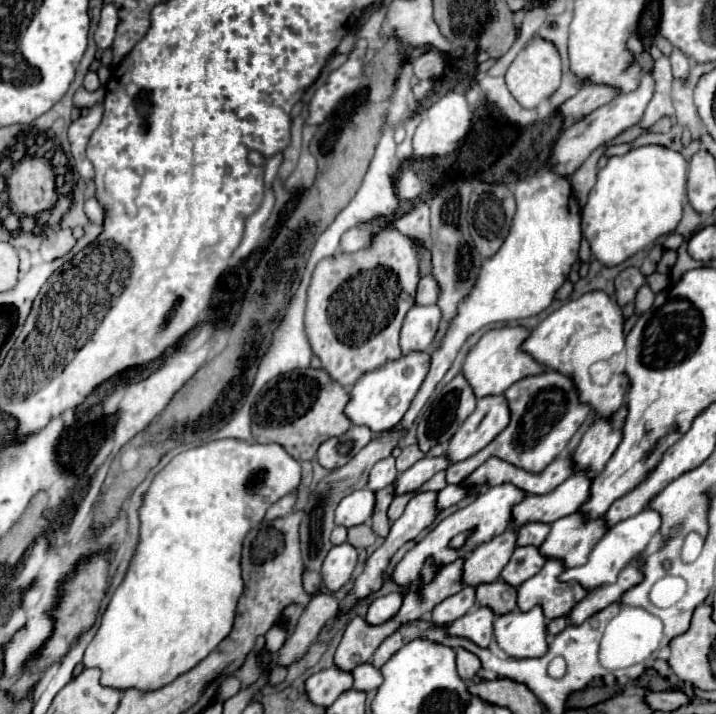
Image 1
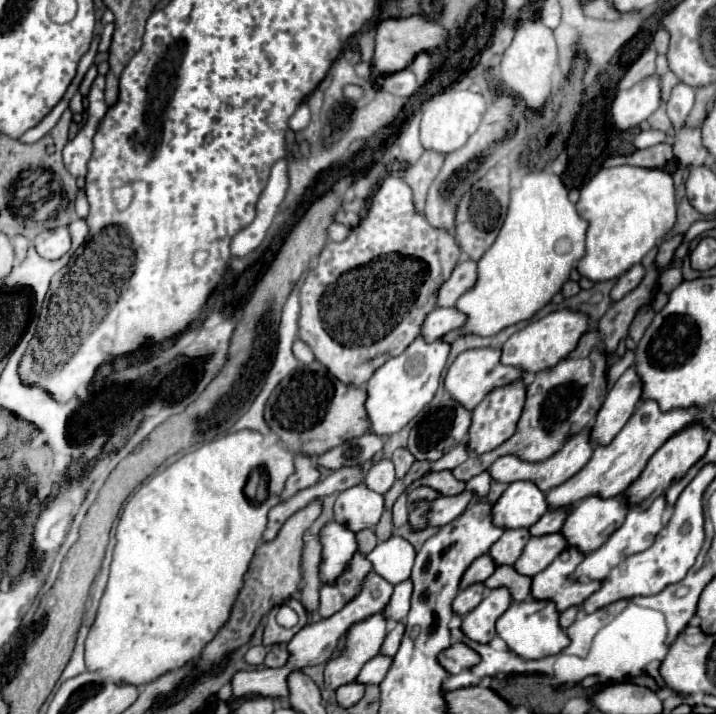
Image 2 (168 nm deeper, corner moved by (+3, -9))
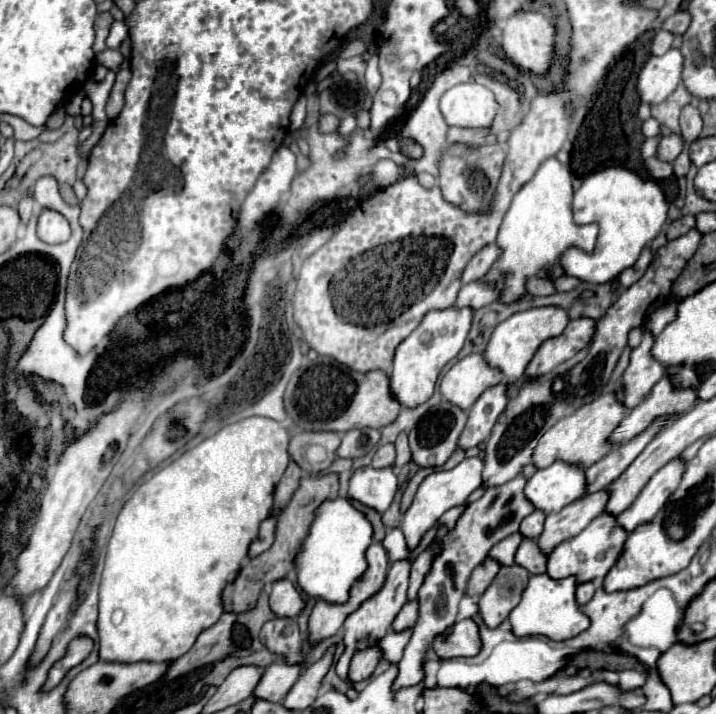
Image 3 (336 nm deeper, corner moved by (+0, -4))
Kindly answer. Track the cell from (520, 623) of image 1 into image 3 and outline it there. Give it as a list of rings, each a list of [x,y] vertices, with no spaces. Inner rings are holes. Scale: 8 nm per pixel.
[[[547,573],[531,575],[529,585],[523,591],[521,603],[509,613],[513,633],[517,637],[543,635],[543,637],[549,637],[553,641],[565,641],[565,639],[575,637],[581,631],[585,631],[591,621],[581,611],[577,599],[575,599],[575,589],[577,589],[577,579],[575,577],[551,579]]]

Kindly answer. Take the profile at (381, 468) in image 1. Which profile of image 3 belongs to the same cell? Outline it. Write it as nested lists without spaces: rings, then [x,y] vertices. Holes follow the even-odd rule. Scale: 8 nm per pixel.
[[[385,443],[385,445],[379,445],[375,455],[373,455],[373,467],[381,469],[381,467],[389,467],[395,463],[395,445],[393,443]]]

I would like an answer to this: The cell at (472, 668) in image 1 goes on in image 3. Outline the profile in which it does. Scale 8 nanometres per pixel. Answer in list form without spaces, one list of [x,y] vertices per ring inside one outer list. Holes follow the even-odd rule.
[[[463,619],[451,625],[443,635],[435,637],[433,649],[441,659],[473,657],[481,649],[479,627],[473,619]]]

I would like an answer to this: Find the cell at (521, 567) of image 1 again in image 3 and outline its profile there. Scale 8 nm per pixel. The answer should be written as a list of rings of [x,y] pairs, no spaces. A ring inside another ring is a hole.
[[[601,489],[597,493],[585,495],[569,505],[565,505],[557,513],[549,513],[545,521],[545,529],[537,541],[541,541],[541,549],[545,553],[551,553],[559,543],[567,541],[571,535],[577,535],[583,531],[597,515],[605,511],[605,505],[609,501],[609,491]]]

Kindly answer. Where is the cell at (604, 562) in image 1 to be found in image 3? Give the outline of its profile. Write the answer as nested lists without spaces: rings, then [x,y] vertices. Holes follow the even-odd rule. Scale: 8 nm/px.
[[[681,457],[671,459],[667,465],[663,465],[641,489],[637,499],[631,503],[629,509],[621,513],[621,521],[625,521],[625,529],[633,531],[641,521],[649,521],[661,505],[669,499],[673,489],[677,489],[681,475],[685,471],[685,461]]]

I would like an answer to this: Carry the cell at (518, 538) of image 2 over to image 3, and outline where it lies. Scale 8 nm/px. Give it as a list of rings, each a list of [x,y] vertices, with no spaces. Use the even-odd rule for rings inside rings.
[[[533,511],[529,517],[525,517],[525,521],[521,523],[521,533],[525,537],[539,537],[541,531],[543,531],[543,523],[545,523],[545,511]]]

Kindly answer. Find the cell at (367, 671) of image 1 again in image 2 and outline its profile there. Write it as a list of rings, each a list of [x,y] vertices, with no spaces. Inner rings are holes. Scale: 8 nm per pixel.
[[[374,656],[370,662],[366,662],[364,664],[364,668],[360,670],[360,674],[358,674],[358,682],[360,684],[364,684],[364,686],[370,686],[370,684],[380,684],[382,682],[382,678],[386,676],[386,670],[390,668],[390,662],[392,662],[392,658],[388,658],[388,656]]]

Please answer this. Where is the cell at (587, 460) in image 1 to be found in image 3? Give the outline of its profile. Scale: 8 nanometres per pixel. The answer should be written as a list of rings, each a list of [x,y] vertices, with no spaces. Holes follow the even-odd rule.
[[[643,325],[641,345],[631,351],[631,363],[623,375],[621,397],[629,407],[635,407],[665,375],[665,365],[651,355],[655,339],[657,335],[653,333],[651,325]]]

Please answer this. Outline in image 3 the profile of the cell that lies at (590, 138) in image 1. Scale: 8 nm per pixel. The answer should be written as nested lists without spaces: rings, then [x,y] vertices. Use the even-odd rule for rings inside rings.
[[[669,49],[665,55],[659,57],[653,55],[641,69],[637,79],[637,91],[641,95],[641,101],[649,105],[665,101],[665,97],[673,93],[675,87],[679,85],[681,71],[683,53],[679,49]]]

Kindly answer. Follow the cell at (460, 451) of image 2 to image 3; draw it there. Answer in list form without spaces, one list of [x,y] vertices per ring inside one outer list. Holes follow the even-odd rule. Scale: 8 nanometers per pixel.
[[[501,381],[489,387],[469,409],[469,419],[459,437],[459,447],[469,449],[469,447],[481,445],[489,437],[497,417],[505,411],[507,401],[509,401],[507,383]]]

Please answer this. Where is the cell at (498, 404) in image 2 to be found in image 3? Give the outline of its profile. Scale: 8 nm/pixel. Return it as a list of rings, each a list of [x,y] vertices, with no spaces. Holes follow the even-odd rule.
[[[589,317],[571,319],[561,335],[551,337],[539,345],[535,357],[527,365],[525,377],[545,377],[547,373],[553,373],[561,363],[569,361],[579,351],[587,349],[593,341],[595,325],[597,321]]]

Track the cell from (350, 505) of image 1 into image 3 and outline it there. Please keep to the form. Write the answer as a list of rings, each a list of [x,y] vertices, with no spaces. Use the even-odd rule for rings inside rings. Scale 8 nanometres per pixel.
[[[361,467],[353,473],[349,497],[383,513],[397,493],[397,475],[393,467]]]

